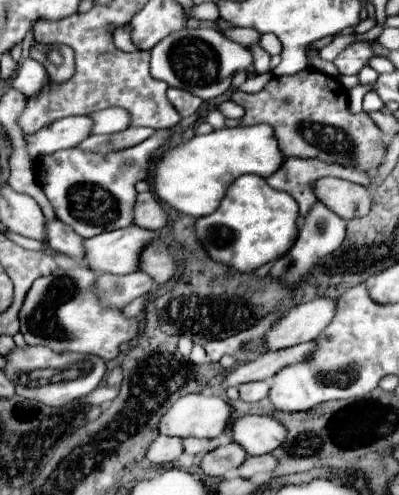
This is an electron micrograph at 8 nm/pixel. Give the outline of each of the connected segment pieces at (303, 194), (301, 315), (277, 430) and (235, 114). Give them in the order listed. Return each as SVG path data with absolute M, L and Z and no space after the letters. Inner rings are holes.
M286 158L280 170L274 172L270 178L266 178L266 182L276 190L288 192L298 202L300 214L306 216L306 212L316 202L314 182L326 176L346 178L350 182L362 182L362 186L370 188L370 172L352 170L340 164L326 164L320 160L304 160L304 158Z
M316 298L294 306L282 318L272 324L272 330L264 336L266 352L276 352L302 342L314 340L334 318L336 300Z
M242 416L234 422L232 438L250 454L270 454L286 438L286 428L272 416Z
M232 100L222 102L222 104L218 106L218 110L220 110L226 118L242 118L242 116L244 116L244 108L242 108L240 104L232 102Z

